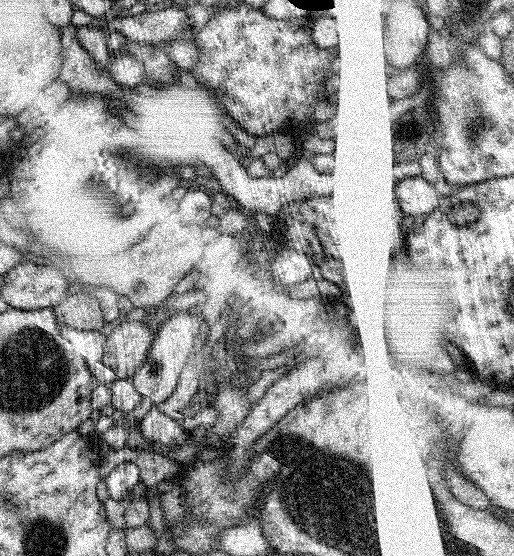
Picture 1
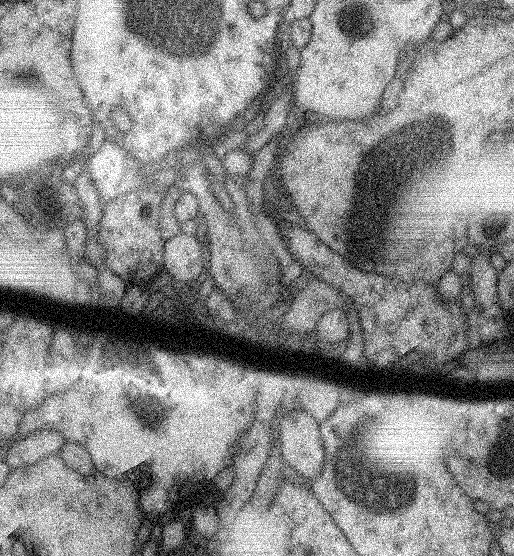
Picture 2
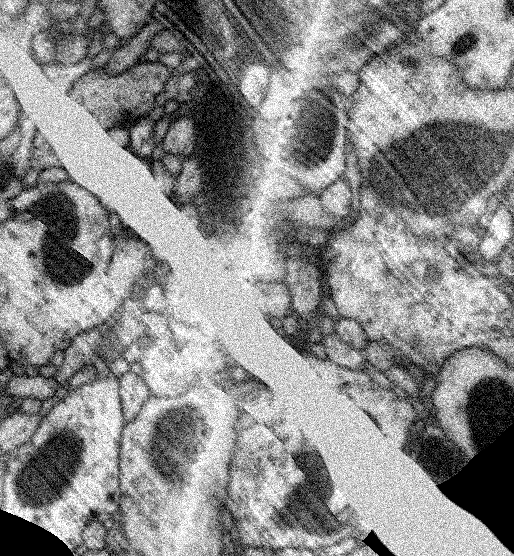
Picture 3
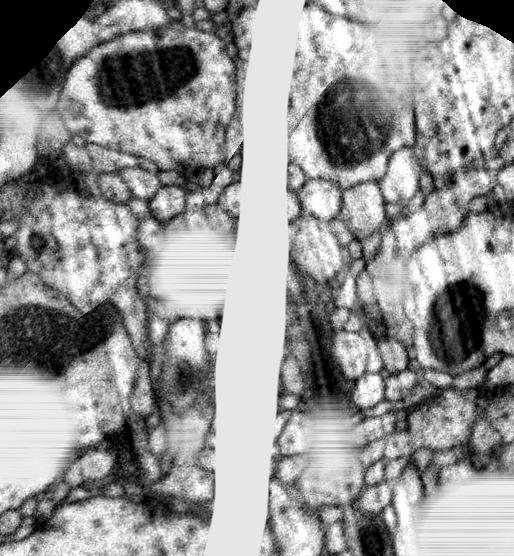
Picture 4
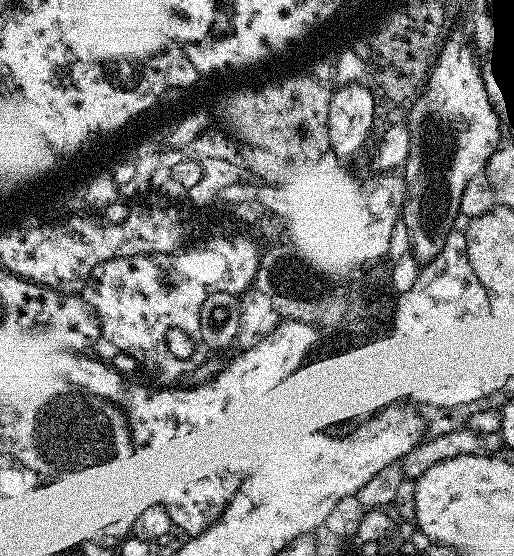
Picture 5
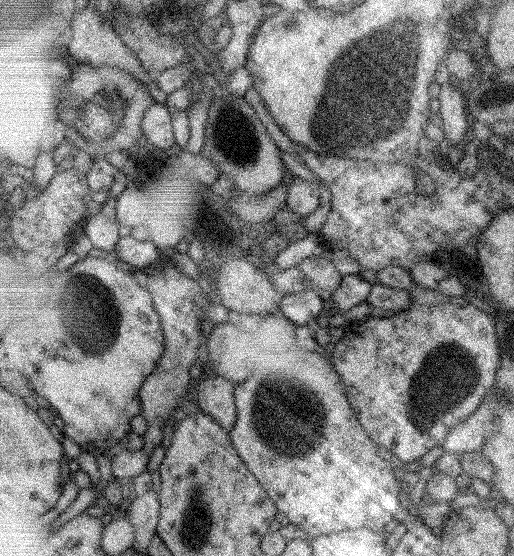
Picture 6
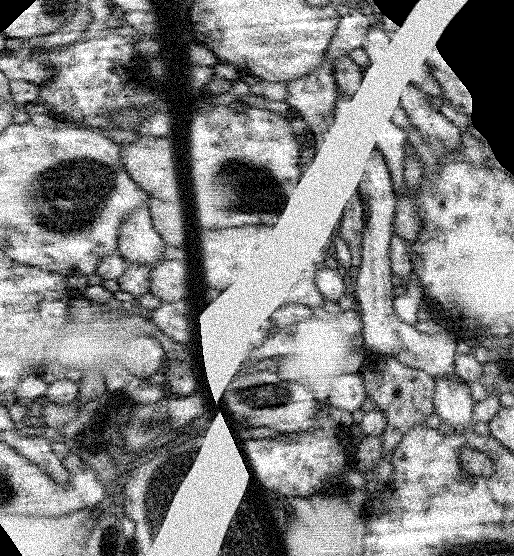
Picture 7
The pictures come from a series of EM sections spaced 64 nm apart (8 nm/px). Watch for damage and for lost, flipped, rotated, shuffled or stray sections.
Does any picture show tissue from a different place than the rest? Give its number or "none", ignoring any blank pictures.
5

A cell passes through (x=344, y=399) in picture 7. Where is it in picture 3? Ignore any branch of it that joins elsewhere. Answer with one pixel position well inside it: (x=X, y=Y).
(x=253, y=79)

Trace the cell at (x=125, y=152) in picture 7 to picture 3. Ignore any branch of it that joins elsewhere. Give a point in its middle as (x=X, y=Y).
(x=133, y=392)

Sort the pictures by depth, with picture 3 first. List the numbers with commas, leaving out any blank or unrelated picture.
3, 6, 4, 2, 1, 7

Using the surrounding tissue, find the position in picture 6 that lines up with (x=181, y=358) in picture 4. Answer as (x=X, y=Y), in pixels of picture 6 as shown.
(x=248, y=151)

